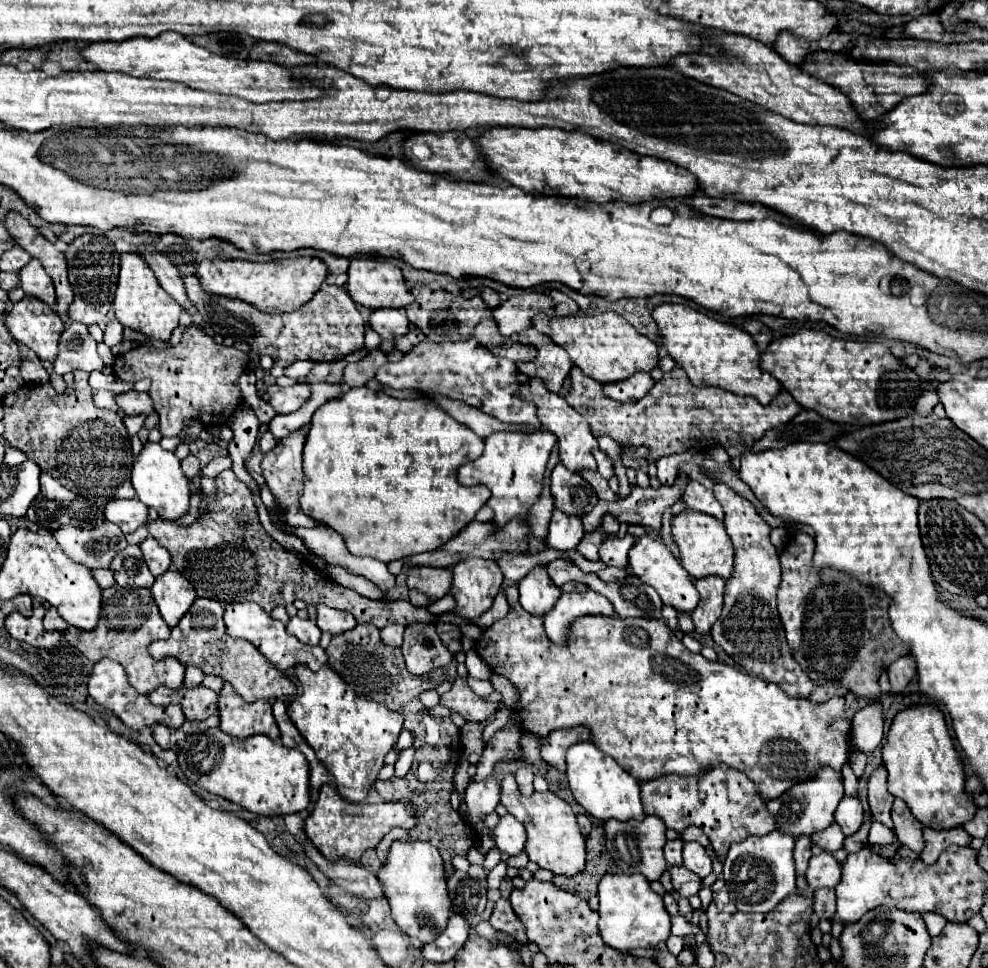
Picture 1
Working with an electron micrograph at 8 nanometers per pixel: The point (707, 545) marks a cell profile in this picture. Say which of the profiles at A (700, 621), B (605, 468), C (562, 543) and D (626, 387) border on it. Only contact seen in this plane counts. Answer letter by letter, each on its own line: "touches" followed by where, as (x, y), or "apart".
A: touches (710, 574)
B: apart
C: apart
D: apart

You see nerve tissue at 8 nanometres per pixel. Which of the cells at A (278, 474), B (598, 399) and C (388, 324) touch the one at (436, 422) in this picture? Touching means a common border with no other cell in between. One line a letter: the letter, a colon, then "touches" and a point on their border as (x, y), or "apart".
A: touches (302, 482)
B: apart
C: apart

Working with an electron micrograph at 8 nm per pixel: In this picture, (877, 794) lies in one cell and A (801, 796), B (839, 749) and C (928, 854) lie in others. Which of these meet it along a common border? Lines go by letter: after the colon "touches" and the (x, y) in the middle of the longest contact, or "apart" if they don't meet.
A: apart
B: apart
C: apart

